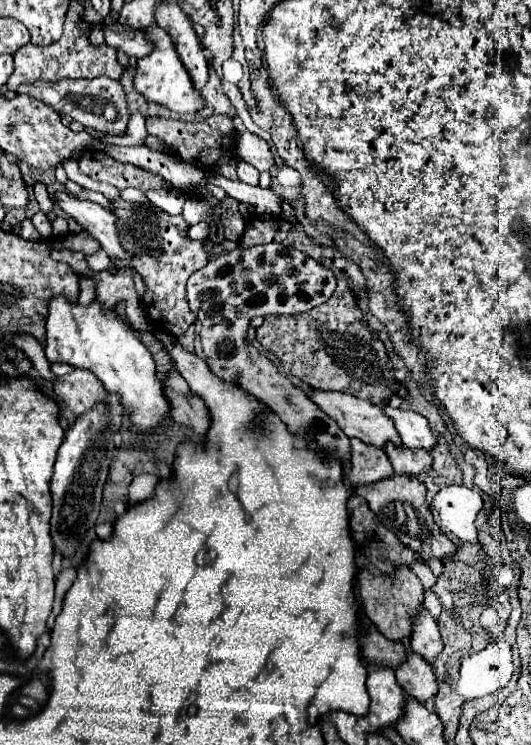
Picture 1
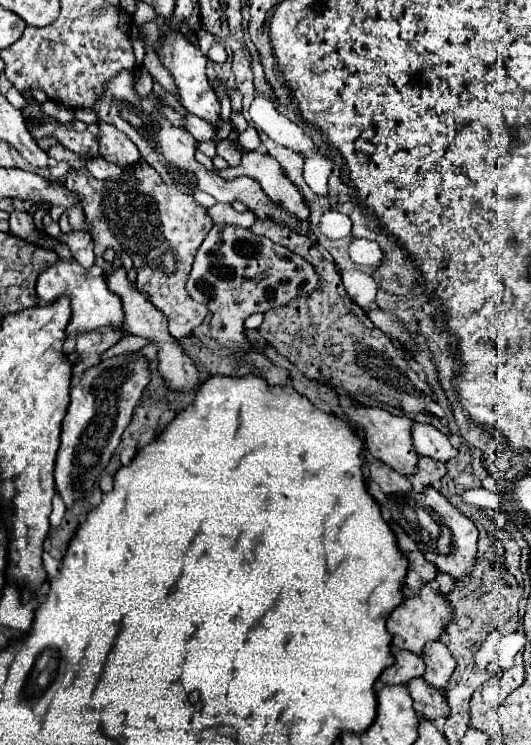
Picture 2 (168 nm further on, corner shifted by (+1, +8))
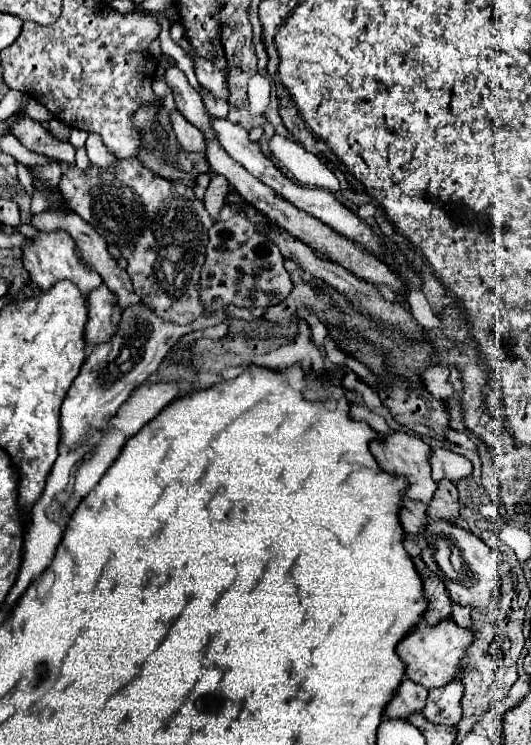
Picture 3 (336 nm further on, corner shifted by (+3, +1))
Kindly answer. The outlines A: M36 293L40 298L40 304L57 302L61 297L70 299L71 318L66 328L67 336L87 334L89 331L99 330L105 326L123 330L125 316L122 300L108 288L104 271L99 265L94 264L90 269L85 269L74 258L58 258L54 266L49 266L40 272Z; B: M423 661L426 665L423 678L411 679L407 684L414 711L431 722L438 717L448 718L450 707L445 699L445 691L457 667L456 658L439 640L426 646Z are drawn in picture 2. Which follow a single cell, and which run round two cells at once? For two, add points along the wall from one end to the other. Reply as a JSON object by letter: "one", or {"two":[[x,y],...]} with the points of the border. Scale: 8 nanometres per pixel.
{"A":"one","B":{"two":[[424,677],[431,686],[444,694]]}}

